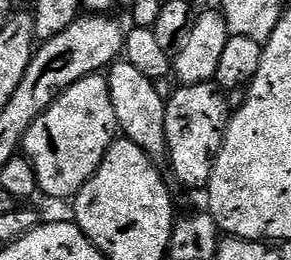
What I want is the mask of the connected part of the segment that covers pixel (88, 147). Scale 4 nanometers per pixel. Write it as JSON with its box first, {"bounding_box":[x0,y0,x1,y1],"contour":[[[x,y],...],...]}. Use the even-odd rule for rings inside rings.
{"bounding_box":[21,74,119,199],"contour":[[[102,74],[85,78],[63,88],[24,132],[21,151],[35,174],[35,186],[51,199],[67,199],[79,194],[93,177],[105,153],[117,138],[119,122],[113,113],[109,85]]]}

